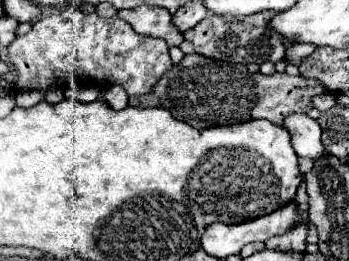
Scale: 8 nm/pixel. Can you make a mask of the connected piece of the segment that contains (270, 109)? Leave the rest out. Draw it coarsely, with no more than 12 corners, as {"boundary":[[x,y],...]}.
{"boundary":[[186,55],[130,107],[196,129],[308,113],[316,79]]}

